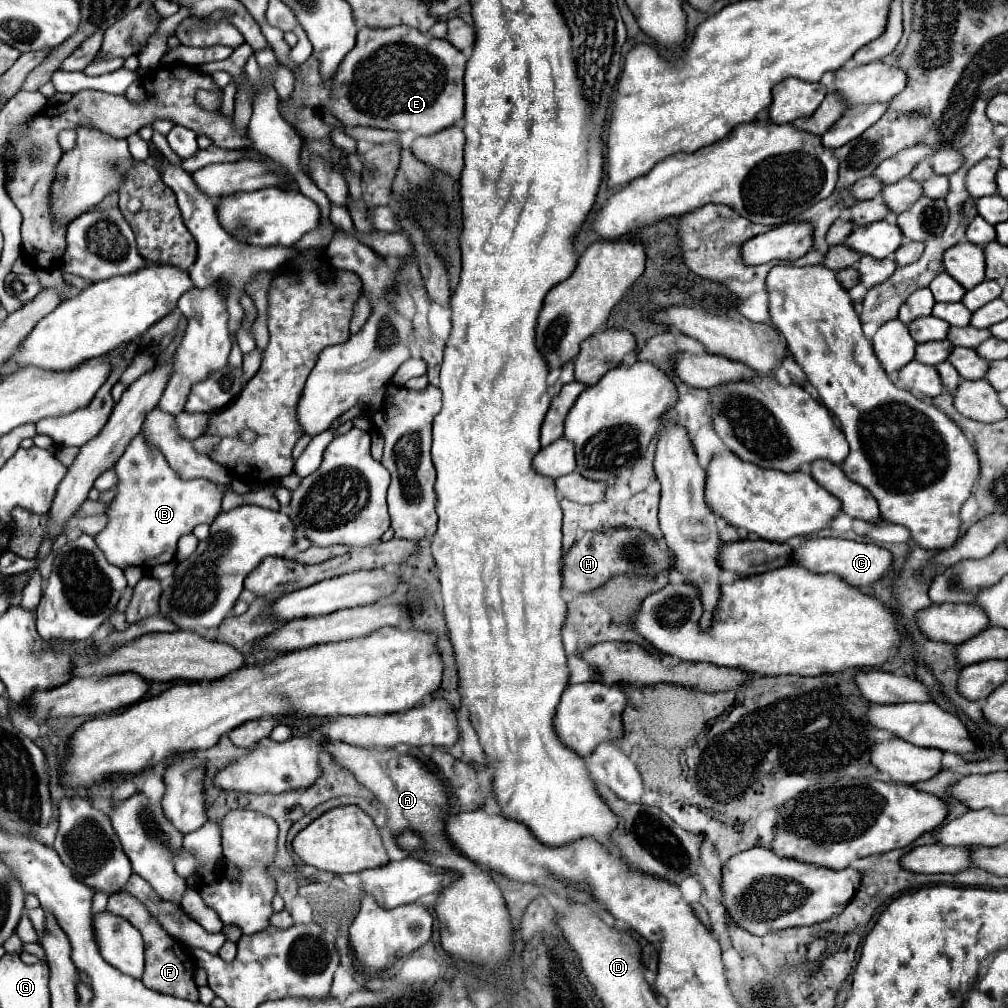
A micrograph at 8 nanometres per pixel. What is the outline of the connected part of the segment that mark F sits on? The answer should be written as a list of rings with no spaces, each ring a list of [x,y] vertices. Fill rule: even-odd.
[[[124,891],[112,895],[108,899],[108,907],[106,911],[114,913],[114,915],[120,915],[124,919],[128,919],[140,933],[145,943],[145,969],[142,982],[146,987],[158,991],[158,993],[164,993],[164,995],[172,995],[172,997],[182,997],[182,999],[190,999],[190,1001],[198,1001],[198,987],[192,979],[192,973],[194,973],[194,963],[192,963],[192,957],[190,957],[190,951],[186,955],[186,949],[176,941],[172,939],[158,923],[156,919],[152,919],[150,915],[148,917],[142,917],[138,911],[138,907],[134,905],[134,909],[128,909],[128,905],[124,903]]]

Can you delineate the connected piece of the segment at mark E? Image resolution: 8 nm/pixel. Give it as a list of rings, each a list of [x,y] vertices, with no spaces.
[[[398,25],[388,29],[360,29],[356,35],[354,49],[346,55],[342,61],[336,77],[330,83],[322,83],[318,75],[318,63],[316,59],[308,59],[302,63],[302,79],[296,81],[296,91],[290,99],[290,107],[284,113],[284,117],[290,121],[294,107],[306,105],[306,107],[326,107],[340,119],[344,125],[356,127],[376,127],[376,129],[392,129],[392,131],[414,131],[416,135],[434,135],[442,129],[448,129],[456,125],[464,117],[464,65],[468,57],[452,47],[446,39],[436,39],[426,33],[420,33],[414,27]]]

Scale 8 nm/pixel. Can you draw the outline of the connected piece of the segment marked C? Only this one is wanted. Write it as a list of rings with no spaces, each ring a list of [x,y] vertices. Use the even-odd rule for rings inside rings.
[[[808,539],[802,547],[796,549],[794,563],[804,565],[814,573],[834,573],[848,581],[854,587],[864,587],[880,581],[892,567],[892,553],[874,543],[856,543],[846,539]]]

